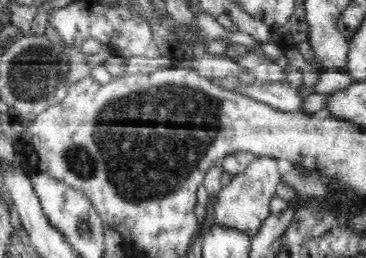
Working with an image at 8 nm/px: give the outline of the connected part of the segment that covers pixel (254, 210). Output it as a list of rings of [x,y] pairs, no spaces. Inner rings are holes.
[[[269,156],[255,157],[243,173],[236,174],[229,184],[221,187],[217,196],[212,199],[215,224],[245,231],[251,239],[253,238],[270,212],[269,202],[281,180],[277,160],[278,158]]]

